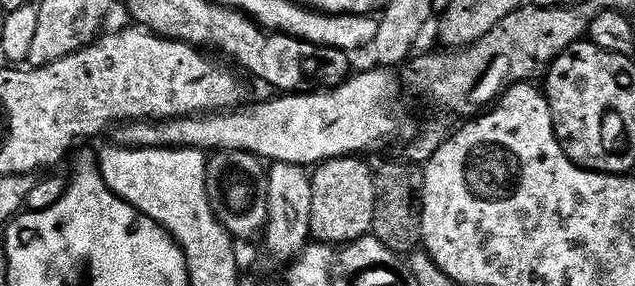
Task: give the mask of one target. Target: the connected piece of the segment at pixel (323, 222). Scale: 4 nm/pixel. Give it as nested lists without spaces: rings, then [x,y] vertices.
[[[360,156],[327,158],[311,171],[311,237],[320,244],[347,244],[372,234],[374,220],[374,170]]]

